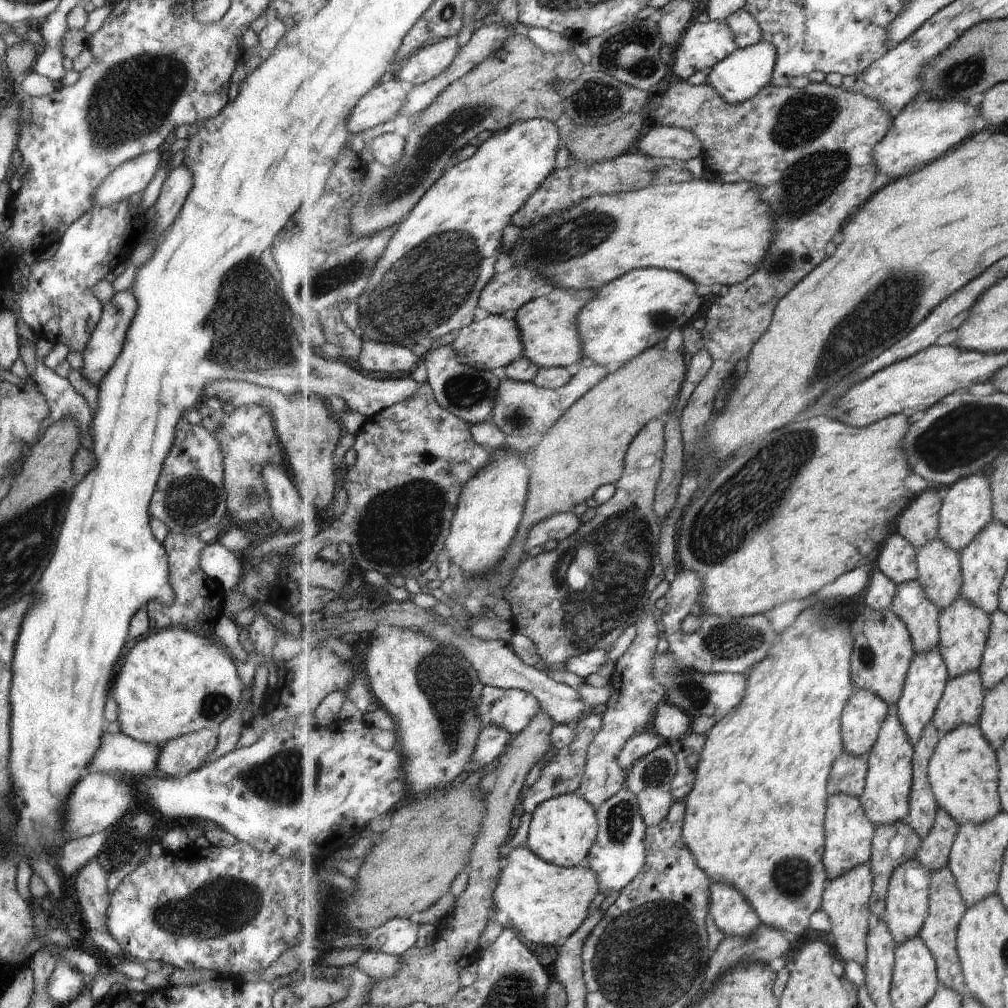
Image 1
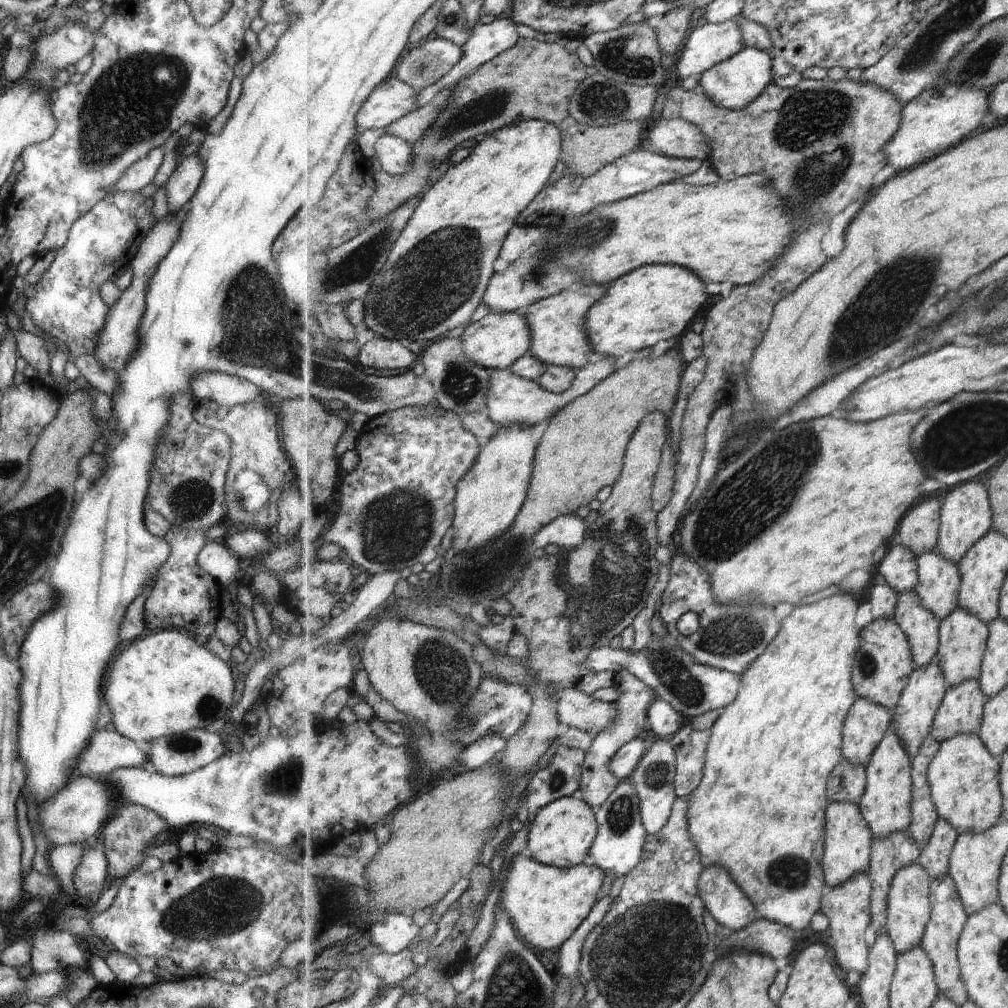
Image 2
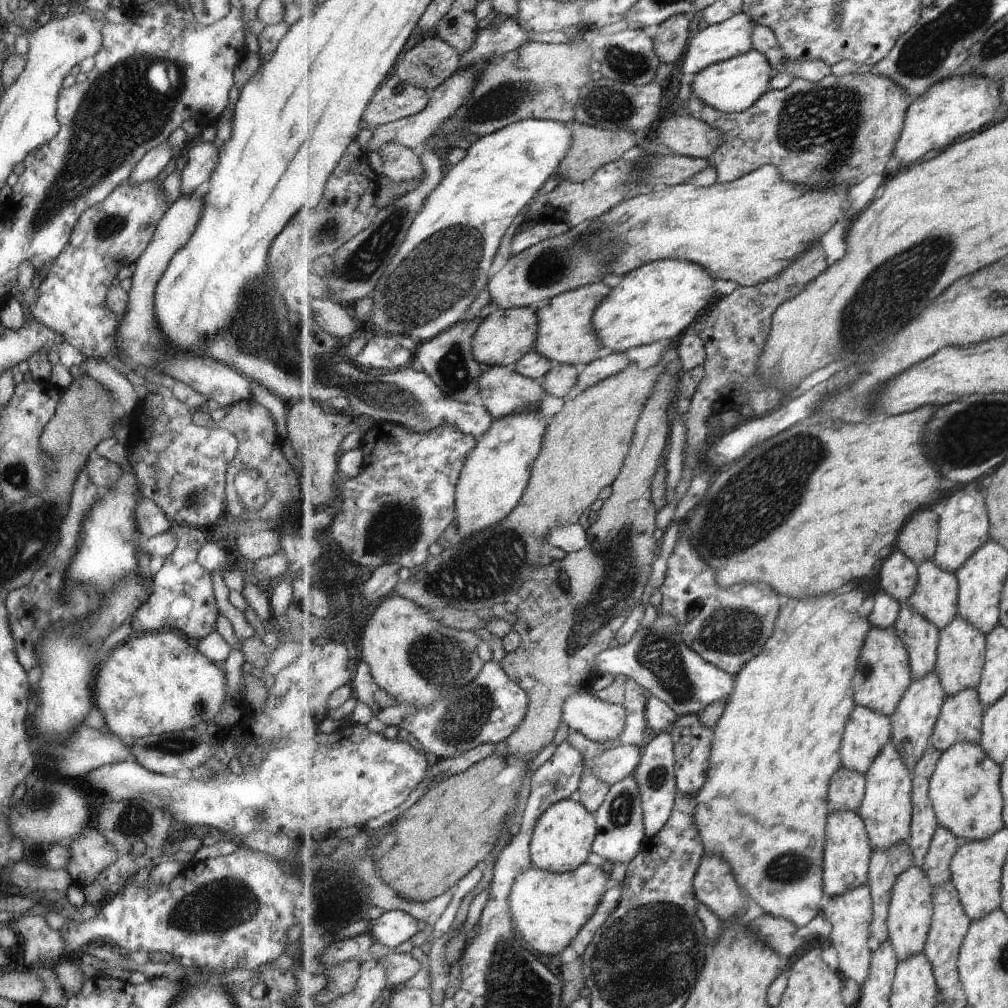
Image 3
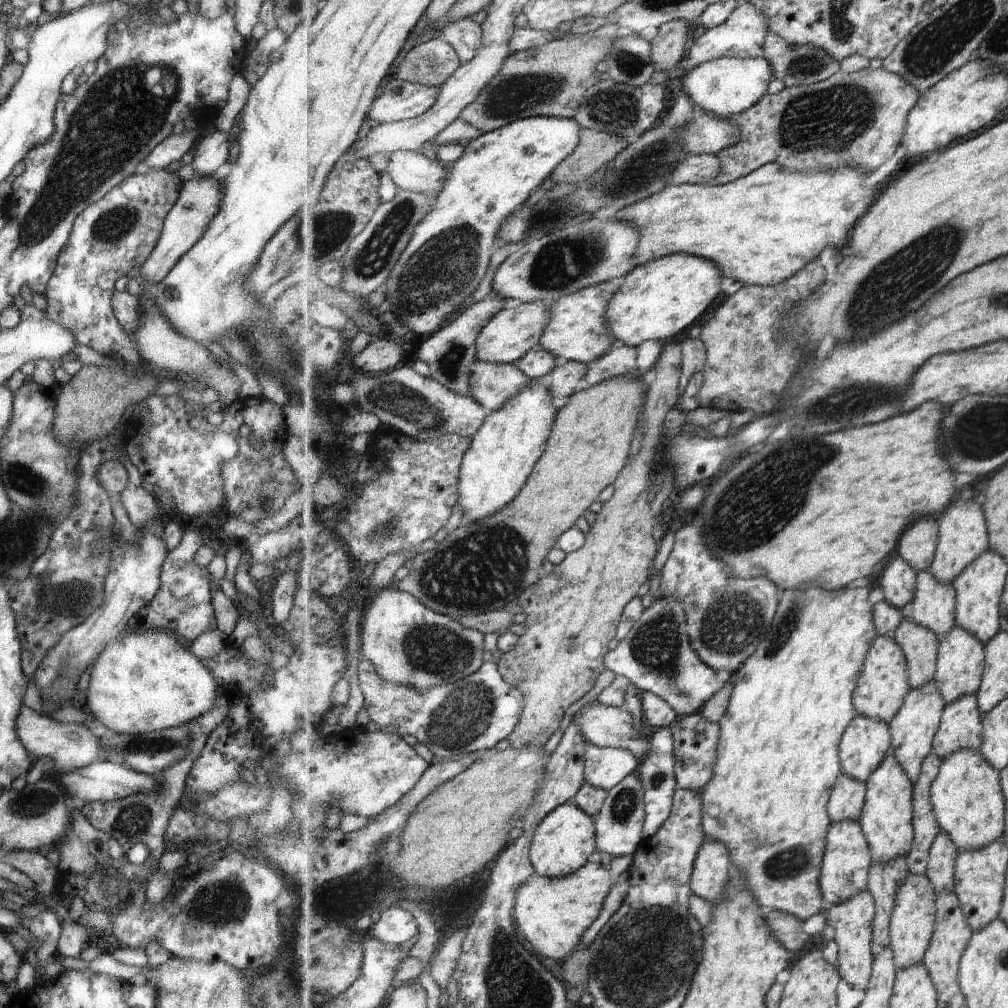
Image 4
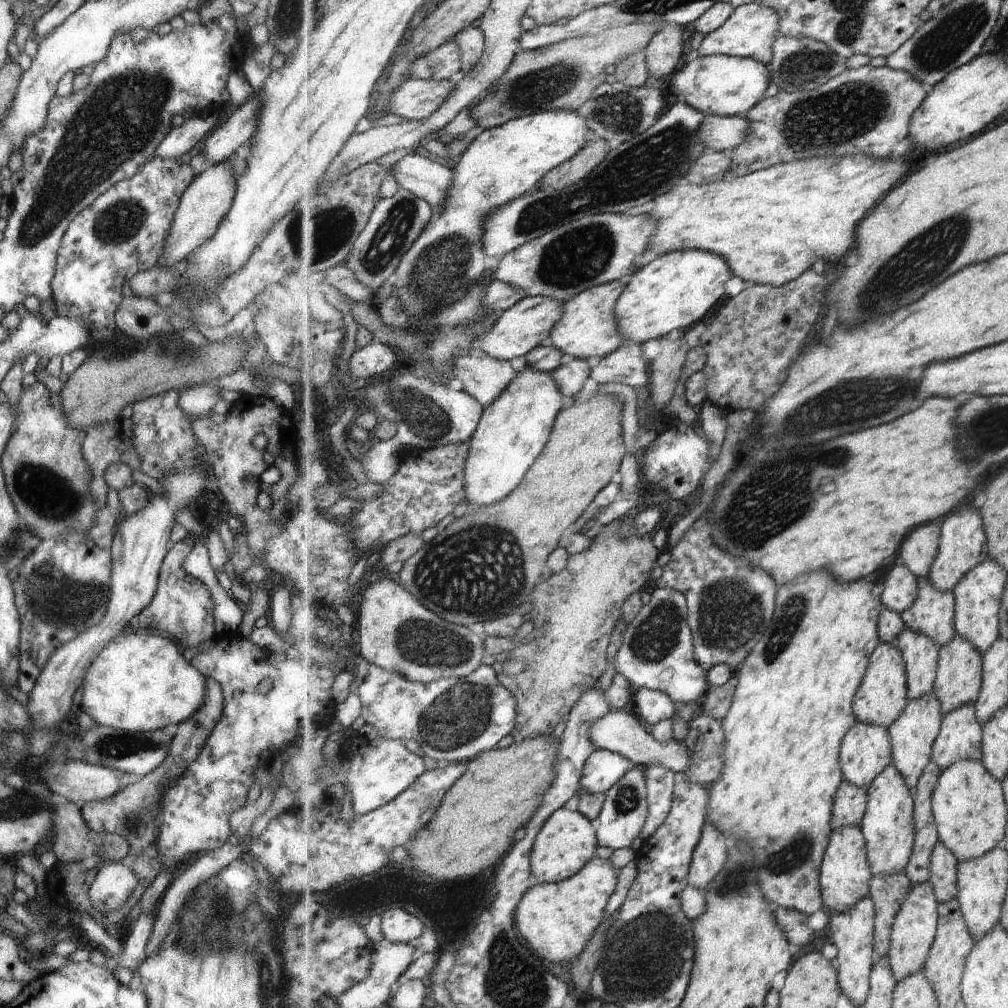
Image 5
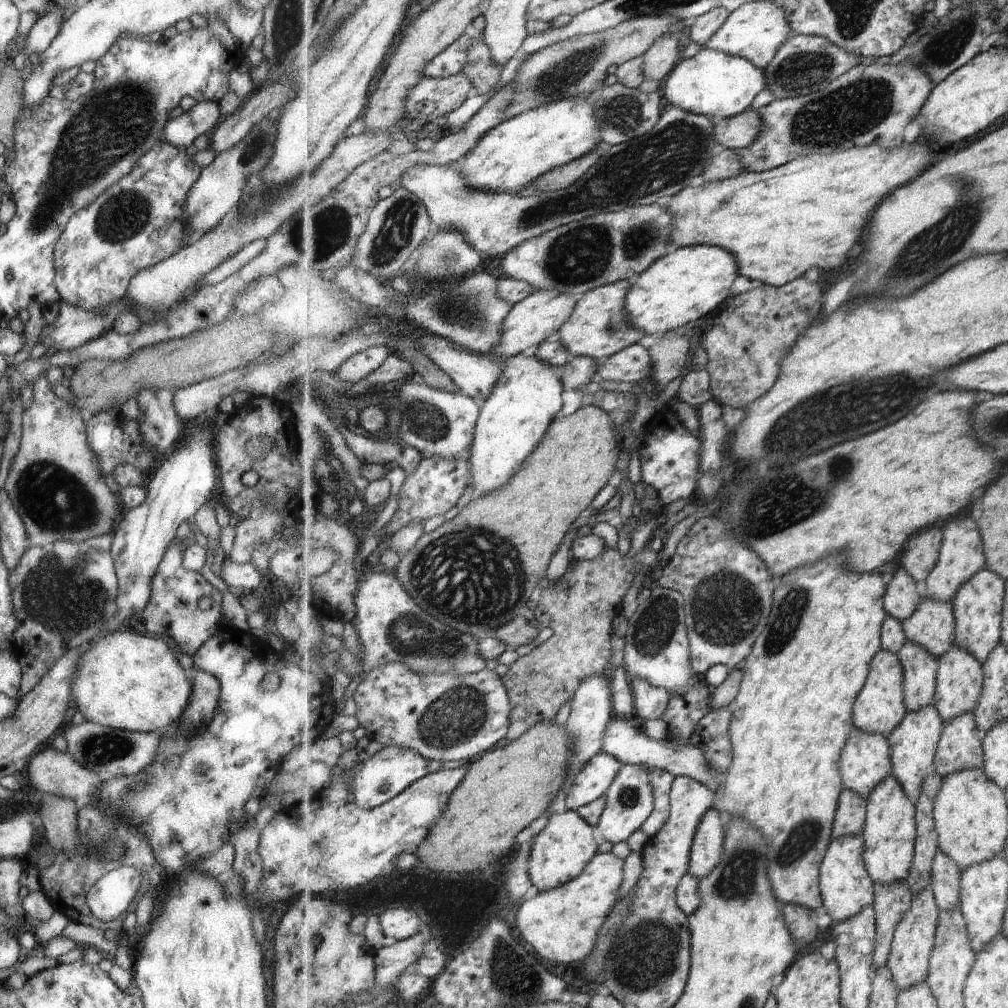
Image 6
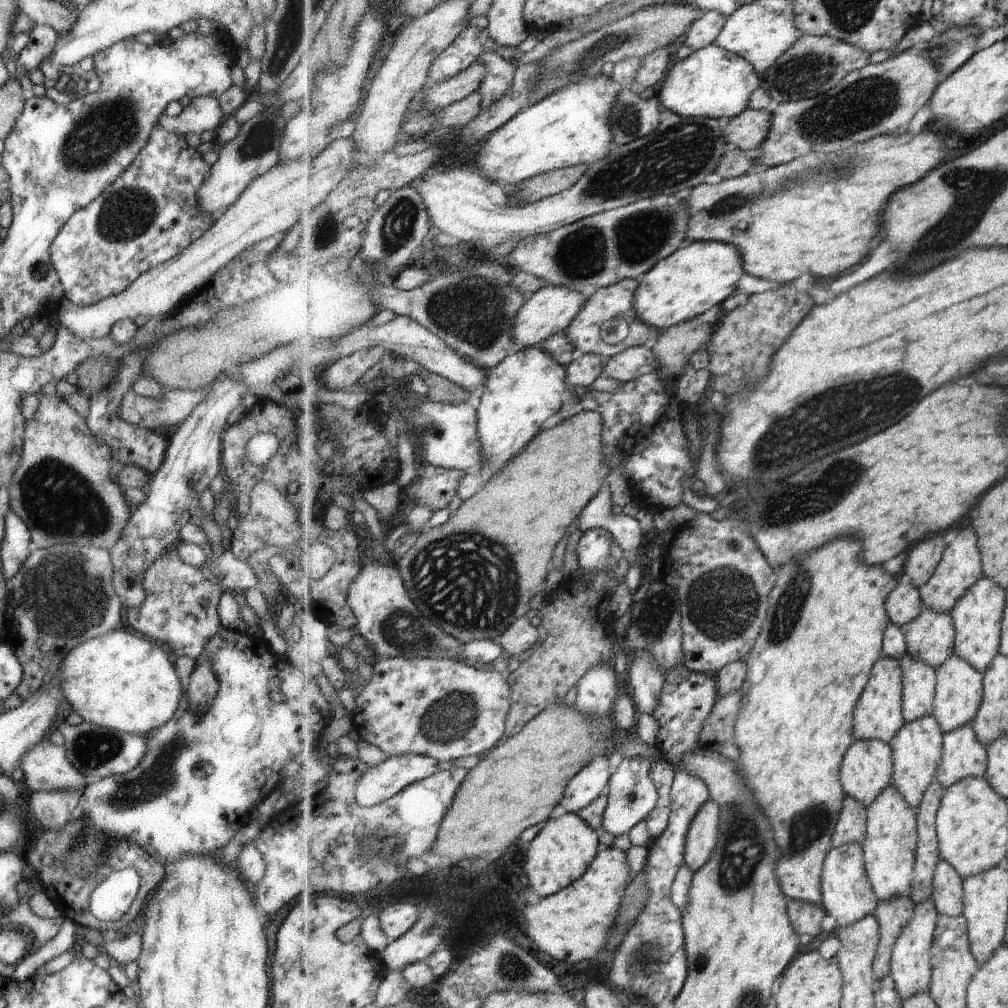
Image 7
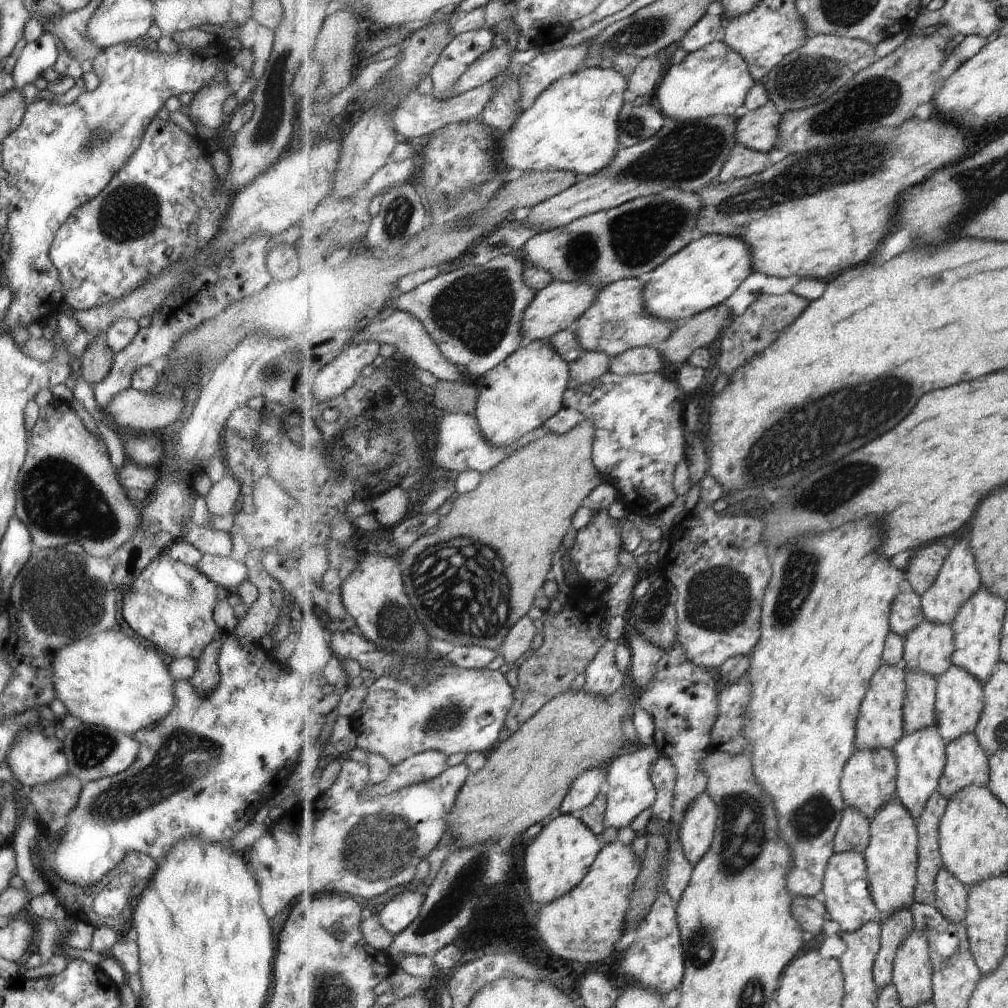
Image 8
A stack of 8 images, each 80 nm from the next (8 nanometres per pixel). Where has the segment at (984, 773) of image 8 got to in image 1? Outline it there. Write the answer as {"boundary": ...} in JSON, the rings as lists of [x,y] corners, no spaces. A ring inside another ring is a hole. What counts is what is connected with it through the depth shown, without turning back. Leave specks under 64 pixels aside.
{"boundary":[[[980,671],[950,679],[937,707],[933,724],[943,736],[962,724],[979,726],[984,713],[986,692]]]}

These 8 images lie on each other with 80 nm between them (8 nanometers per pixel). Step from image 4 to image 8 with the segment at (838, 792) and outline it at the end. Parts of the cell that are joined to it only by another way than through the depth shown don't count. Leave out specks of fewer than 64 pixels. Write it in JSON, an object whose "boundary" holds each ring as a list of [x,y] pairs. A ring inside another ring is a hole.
{"boundary":[[[848,807],[836,834],[835,852],[839,854],[853,851],[864,854],[870,843],[870,821],[859,810]]]}

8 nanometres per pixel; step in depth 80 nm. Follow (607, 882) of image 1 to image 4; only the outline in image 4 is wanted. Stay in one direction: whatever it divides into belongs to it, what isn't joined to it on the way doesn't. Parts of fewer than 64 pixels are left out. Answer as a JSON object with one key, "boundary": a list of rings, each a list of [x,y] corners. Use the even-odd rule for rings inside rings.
{"boundary":[[[630,774],[617,783],[605,799],[602,809],[594,818],[596,823],[596,845],[599,851],[613,856],[631,854],[642,843],[644,822],[646,819],[646,804],[644,801],[645,787],[638,774]]]}

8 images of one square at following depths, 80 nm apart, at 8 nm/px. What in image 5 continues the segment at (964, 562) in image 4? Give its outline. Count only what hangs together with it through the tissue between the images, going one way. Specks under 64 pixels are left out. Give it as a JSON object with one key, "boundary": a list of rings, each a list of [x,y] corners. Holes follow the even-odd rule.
{"boundary":[[[969,506],[951,512],[940,522],[940,527],[940,549],[927,578],[937,590],[953,593],[954,588],[970,570],[990,560],[988,536],[979,512]]]}

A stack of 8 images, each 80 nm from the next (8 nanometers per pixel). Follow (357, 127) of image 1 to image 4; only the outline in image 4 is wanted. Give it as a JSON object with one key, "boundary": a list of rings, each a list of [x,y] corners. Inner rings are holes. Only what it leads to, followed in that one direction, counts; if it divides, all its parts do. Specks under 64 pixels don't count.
{"boundary":[[[390,78],[372,104],[371,124],[414,119],[428,113],[436,105],[440,87]]]}

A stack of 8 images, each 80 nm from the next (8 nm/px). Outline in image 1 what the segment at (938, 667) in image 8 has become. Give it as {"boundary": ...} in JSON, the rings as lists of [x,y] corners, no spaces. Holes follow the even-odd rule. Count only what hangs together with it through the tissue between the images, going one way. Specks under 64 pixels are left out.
{"boundary":[[[941,538],[918,551],[919,580],[941,612],[961,596],[964,571],[960,554]]]}

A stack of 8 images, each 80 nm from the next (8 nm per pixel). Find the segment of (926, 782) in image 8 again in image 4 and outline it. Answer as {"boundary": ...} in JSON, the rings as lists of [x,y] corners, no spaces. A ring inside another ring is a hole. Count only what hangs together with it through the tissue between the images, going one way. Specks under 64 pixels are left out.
{"boundary":[[[933,681],[920,689],[912,689],[904,700],[899,714],[889,723],[892,731],[893,755],[897,757],[913,782],[921,774],[925,758],[934,750],[934,738],[940,728],[946,705],[938,686]]]}

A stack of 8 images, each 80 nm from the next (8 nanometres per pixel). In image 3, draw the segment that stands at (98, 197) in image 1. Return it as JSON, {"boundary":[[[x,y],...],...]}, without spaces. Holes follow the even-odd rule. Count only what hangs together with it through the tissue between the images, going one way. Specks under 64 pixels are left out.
{"boundary":[[[167,140],[161,141],[157,146],[148,150],[133,167],[121,184],[140,183],[144,180],[153,179],[164,169],[164,166],[171,160],[173,150],[167,144]]]}

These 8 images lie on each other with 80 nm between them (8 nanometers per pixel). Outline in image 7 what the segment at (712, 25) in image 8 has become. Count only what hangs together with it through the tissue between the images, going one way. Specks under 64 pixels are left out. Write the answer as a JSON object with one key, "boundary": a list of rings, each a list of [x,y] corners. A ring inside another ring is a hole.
{"boundary":[[[709,11],[690,26],[685,38],[685,45],[693,51],[712,45],[724,29],[724,24],[728,18],[719,12]]]}

